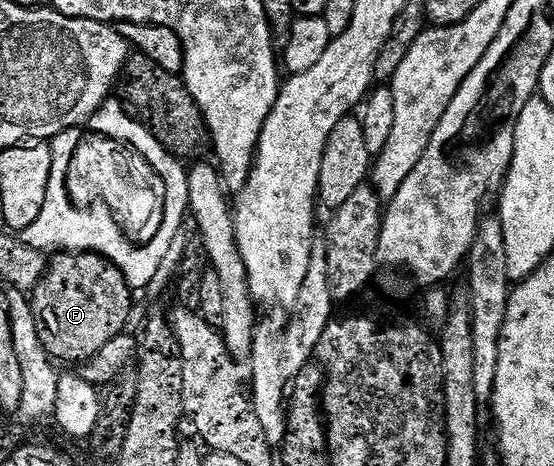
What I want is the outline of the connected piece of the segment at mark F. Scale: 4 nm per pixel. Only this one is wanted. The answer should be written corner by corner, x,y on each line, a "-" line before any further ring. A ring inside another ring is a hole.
62,251
55,257
33,289
29,308
34,313
40,343
55,362
85,363
100,347
112,343
116,335
127,332
132,290
122,272
99,253

